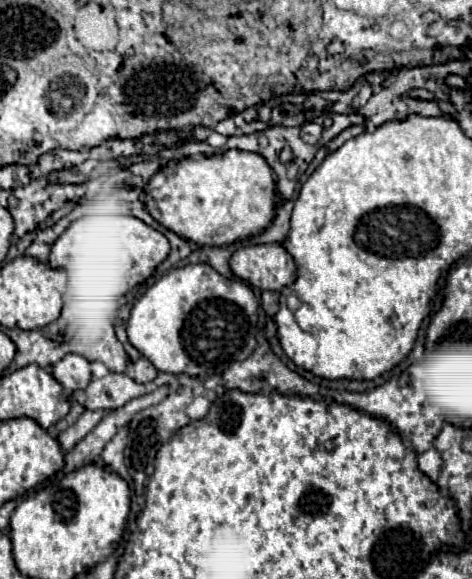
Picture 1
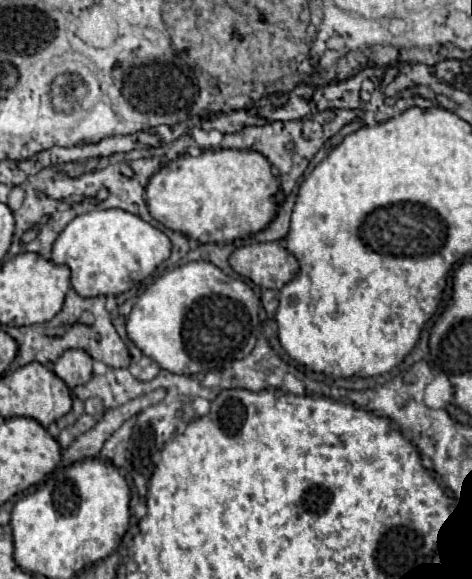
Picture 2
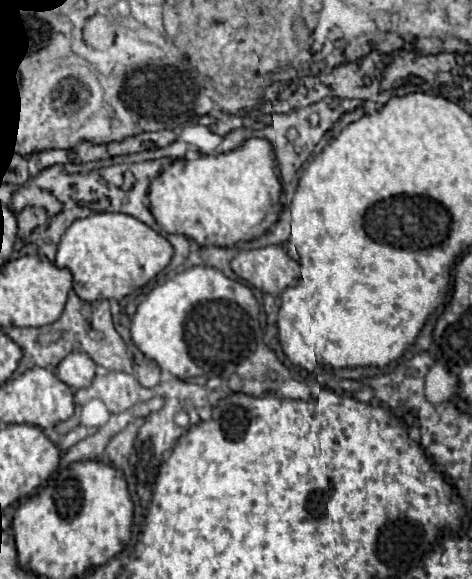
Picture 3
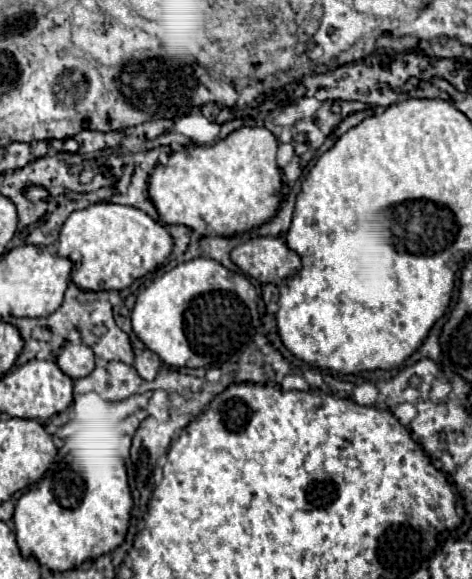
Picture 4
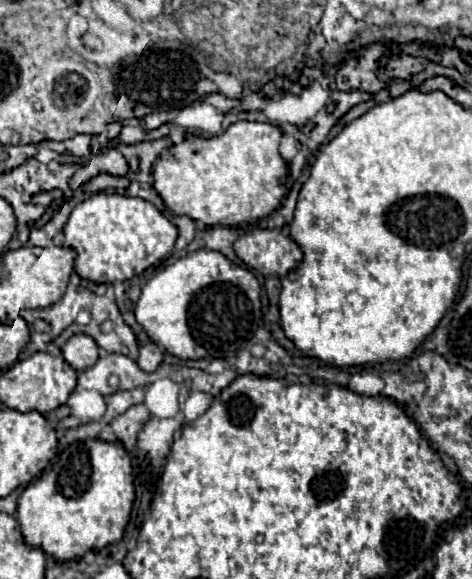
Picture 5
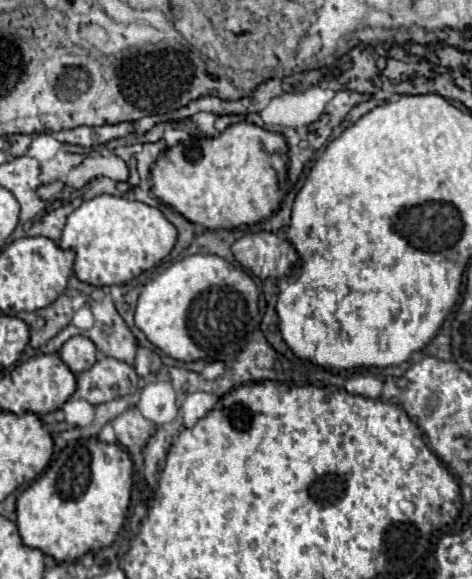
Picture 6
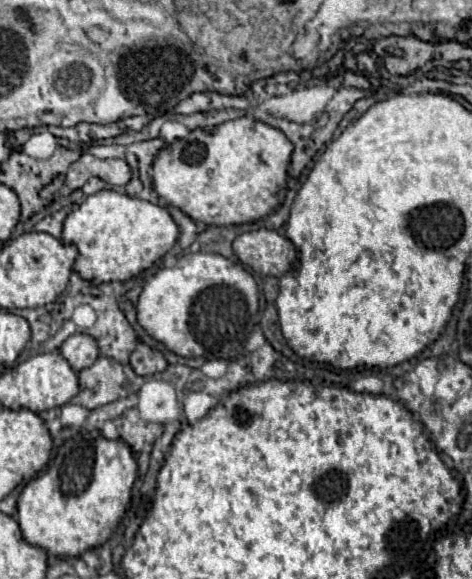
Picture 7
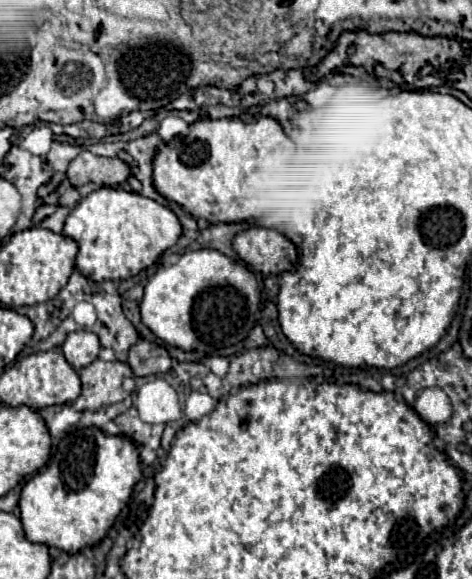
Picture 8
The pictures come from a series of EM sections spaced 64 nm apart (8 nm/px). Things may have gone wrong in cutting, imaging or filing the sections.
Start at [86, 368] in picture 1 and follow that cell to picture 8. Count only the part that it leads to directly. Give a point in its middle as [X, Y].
[81, 348]

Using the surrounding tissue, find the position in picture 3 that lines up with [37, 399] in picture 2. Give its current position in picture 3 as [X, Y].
[38, 406]

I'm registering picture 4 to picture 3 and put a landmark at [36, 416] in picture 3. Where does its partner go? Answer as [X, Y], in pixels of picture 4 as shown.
[35, 409]

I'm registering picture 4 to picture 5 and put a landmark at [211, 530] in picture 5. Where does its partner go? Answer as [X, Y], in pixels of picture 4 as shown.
[208, 535]

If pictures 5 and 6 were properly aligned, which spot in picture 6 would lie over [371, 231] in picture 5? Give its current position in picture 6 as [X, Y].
[368, 236]

